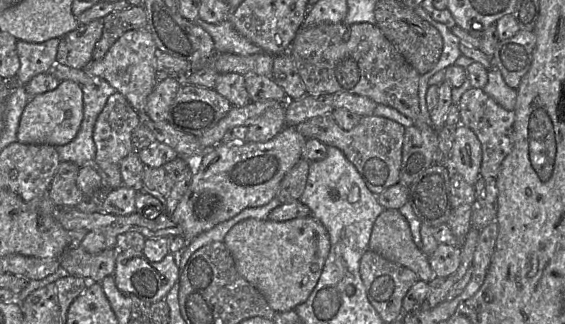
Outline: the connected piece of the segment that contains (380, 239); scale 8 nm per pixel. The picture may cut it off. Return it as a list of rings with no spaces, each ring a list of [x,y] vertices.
[[[385,209],[377,217],[369,249],[412,270],[424,282],[430,283],[435,277],[428,257],[415,245],[409,223],[399,210]]]

